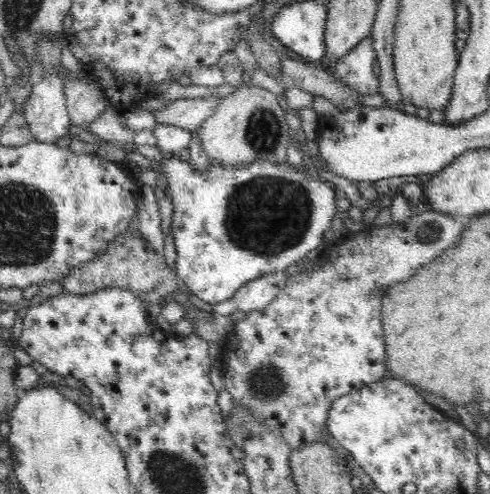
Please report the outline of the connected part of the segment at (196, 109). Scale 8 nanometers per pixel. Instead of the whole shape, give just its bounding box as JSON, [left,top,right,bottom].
[153,97,220,131]

